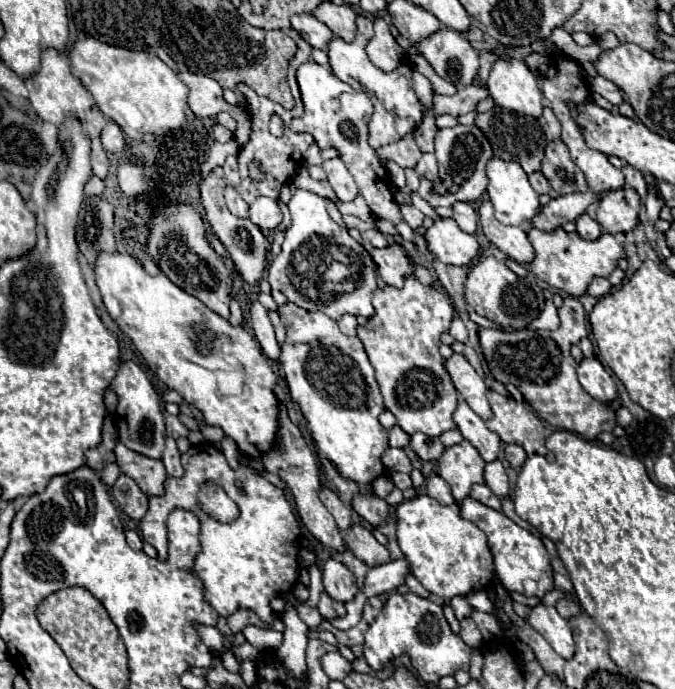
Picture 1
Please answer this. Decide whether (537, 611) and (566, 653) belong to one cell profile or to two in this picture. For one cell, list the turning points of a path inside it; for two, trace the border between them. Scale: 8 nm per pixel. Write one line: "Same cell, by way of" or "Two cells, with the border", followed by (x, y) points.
Same cell, by way of (553, 632)

